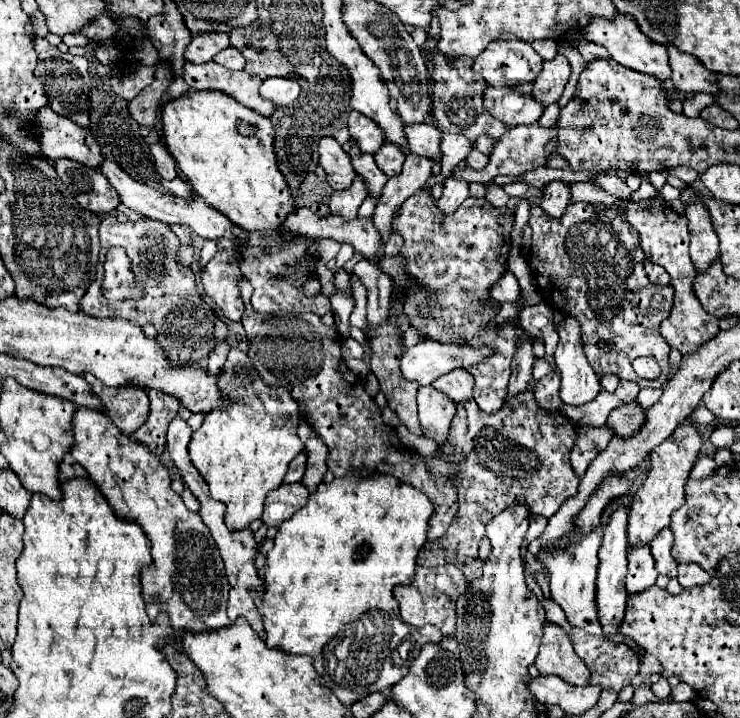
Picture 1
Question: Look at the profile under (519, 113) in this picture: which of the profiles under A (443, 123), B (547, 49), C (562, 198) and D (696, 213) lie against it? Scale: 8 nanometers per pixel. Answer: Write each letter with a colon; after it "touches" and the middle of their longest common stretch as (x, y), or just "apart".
A: touches (489, 110)
B: apart
C: apart
D: apart

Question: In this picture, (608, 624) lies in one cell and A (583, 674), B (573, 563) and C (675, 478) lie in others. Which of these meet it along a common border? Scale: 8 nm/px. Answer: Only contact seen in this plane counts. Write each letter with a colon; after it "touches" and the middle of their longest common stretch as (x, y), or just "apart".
A: apart
B: touches (594, 594)
C: touches (626, 529)

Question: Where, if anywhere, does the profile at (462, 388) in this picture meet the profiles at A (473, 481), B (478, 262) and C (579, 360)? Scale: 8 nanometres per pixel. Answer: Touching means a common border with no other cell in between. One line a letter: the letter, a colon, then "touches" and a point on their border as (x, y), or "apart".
A: touches (463, 400)
B: touches (473, 381)
C: apart

